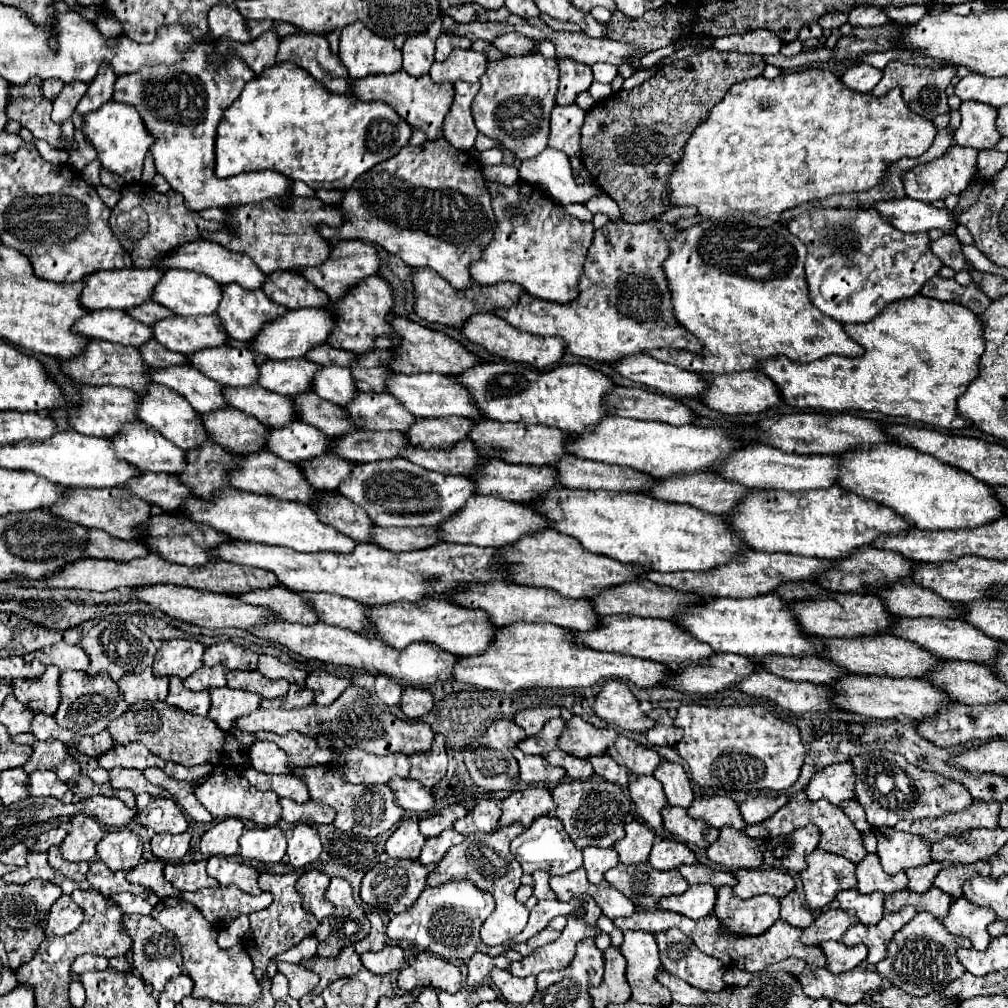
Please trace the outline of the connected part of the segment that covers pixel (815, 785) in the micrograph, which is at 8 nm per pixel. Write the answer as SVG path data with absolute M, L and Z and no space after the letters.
M851 762L831 764L819 770L811 778L805 792L807 792L809 802L827 798L837 808L841 808L841 802L845 800L857 800L855 798L855 772L853 772Z

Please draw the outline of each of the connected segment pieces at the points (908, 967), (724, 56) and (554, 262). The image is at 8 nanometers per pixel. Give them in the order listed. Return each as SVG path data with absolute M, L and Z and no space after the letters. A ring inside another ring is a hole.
M919 912L889 940L887 956L877 962L875 968L883 978L887 978L893 986L899 986L903 992L911 996L925 996L943 990L955 978L961 978L965 974L965 968L955 956L959 948L971 948L971 942L967 938L949 934L943 922L937 920L933 914Z
M707 48L687 60L677 60L667 64L657 76L643 82L641 86L635 86L633 90L613 92L609 98L597 102L587 112L587 118L581 130L581 162L591 174L593 182L599 188L603 188L607 194L611 194L611 198L619 204L625 222L657 220L667 208L671 208L669 194L667 194L667 174L671 174L671 168L677 168L689 136L695 132L695 128L703 120L709 118L713 106L719 100L723 100L723 96L729 92L733 84L743 82L751 76L761 76L763 68L765 68L763 56L719 52L715 48ZM661 164L663 164L665 176L657 182L655 176L659 176Z
M489 182L497 228L491 244L485 248L479 262L471 264L471 278L477 284L515 282L531 296L557 304L567 304L579 296L577 284L583 276L587 250L593 242L595 228L563 212L551 198L533 190L531 184L501 186Z

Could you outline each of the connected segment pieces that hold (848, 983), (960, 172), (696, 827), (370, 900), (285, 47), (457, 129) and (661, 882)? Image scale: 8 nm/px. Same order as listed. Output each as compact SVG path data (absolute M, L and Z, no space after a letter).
M805 966L799 974L803 992L811 998L829 998L843 1004L857 1004L867 992L881 986L881 976L865 968L855 968L843 974L831 974L827 968Z
M955 146L947 154L943 154L941 158L929 162L929 164L915 166L913 170L909 170L903 176L903 184L905 184L905 192L907 192L909 198L931 204L935 200L945 200L951 194L955 194L955 196L961 194L971 184L975 174L977 174L977 150Z
M667 806L663 808L663 826L667 832L675 836L675 840L681 840L689 846L707 848L715 842L719 836L717 828L707 826L703 820L693 820L685 808L679 806Z
M383 858L379 864L375 864L365 876L363 876L363 882L361 882L361 900L373 908L377 914L381 914L383 918L391 918L399 912L405 912L417 898L419 894L423 892L423 888L427 886L425 884L425 878L427 874L431 872L431 868L423 866L419 860L391 860L391 858Z
M295 32L281 38L277 62L293 62L307 70L329 92L349 94L347 68L339 62L339 56L331 52L325 36Z
M455 82L455 102L451 106L451 112L447 114L447 122L443 124L445 138L457 148L457 150L471 150L473 142L477 138L477 128L471 116L471 102L475 94L479 92L479 82Z
M649 862L633 866L617 864L605 872L605 880L641 908L655 908L659 898L683 894L689 888L677 870L659 872Z

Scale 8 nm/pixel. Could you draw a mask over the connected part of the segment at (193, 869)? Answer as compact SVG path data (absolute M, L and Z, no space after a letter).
M205 860L201 862L189 862L189 864L167 864L165 866L165 878L181 892L185 890L197 890L205 886L215 886L215 878L211 878L205 870Z

